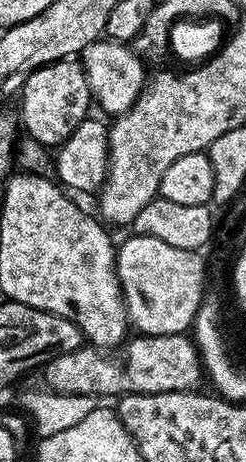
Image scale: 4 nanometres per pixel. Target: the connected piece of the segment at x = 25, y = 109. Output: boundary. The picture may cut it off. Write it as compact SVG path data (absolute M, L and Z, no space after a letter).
M74 58L60 59L57 63L37 69L25 81L17 99L18 103L22 130L44 147L57 149L71 136L73 129L81 125L81 121L89 118L90 111L87 110L93 107L91 90L82 62Z

